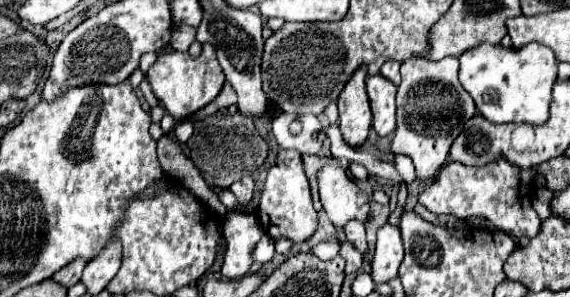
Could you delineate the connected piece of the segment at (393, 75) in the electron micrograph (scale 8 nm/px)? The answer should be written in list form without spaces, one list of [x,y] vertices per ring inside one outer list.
[[[384,62],[380,74],[384,74],[384,78],[388,78],[390,82],[398,86],[400,84],[400,62]]]

